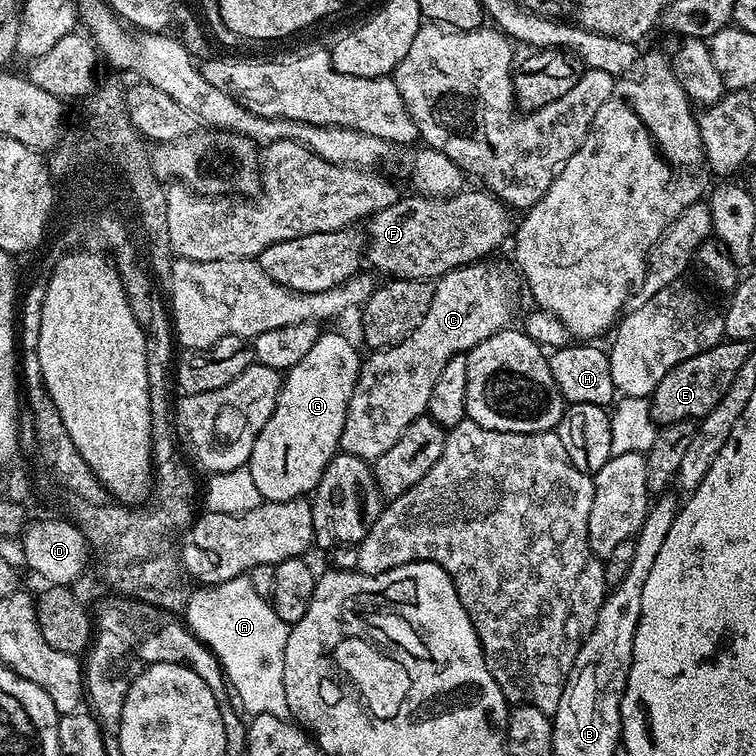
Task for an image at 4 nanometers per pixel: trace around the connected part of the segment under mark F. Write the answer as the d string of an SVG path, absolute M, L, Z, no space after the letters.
M461 190L454 196L425 196L423 194L401 195L386 210L378 210L366 220L366 260L388 278L414 278L431 280L444 276L450 270L464 264L483 261L504 239L514 232L513 213L503 200L487 190L468 192Z

